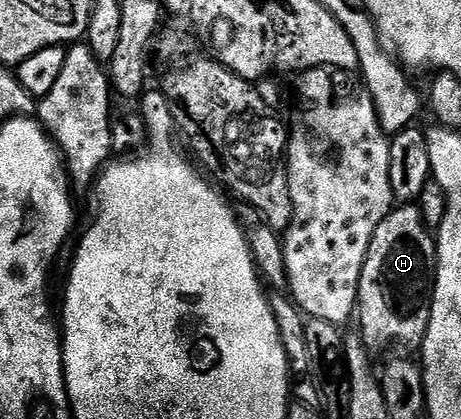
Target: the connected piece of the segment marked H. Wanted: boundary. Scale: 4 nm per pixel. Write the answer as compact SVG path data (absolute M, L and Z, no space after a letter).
M401 204L389 211L389 214L375 228L371 244L367 248L367 260L357 289L356 313L361 314L359 337L370 351L385 350L388 346L420 347L425 341L425 333L431 320L433 286L437 282L437 240L426 226L421 215L420 205Z

